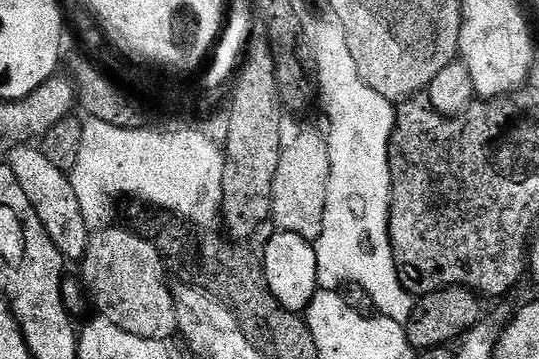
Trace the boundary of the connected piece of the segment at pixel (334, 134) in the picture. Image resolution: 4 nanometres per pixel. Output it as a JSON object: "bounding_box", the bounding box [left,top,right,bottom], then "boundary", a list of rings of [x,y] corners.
{"bounding_box":[303,17,416,323],"boundary":[[[313,17],[304,20],[303,35],[313,41],[313,69],[317,74],[317,89],[321,94],[321,105],[327,108],[331,116],[331,130],[325,133],[329,151],[331,174],[327,178],[328,199],[325,203],[323,230],[314,242],[317,255],[317,279],[319,289],[342,290],[344,287],[358,287],[369,291],[376,310],[382,316],[405,323],[413,315],[416,298],[408,293],[401,283],[397,263],[393,259],[393,247],[389,235],[389,215],[391,214],[391,168],[389,151],[391,150],[391,132],[395,126],[396,106],[385,95],[377,95],[357,71],[353,63],[353,54],[345,39],[345,29],[334,19]]]}

